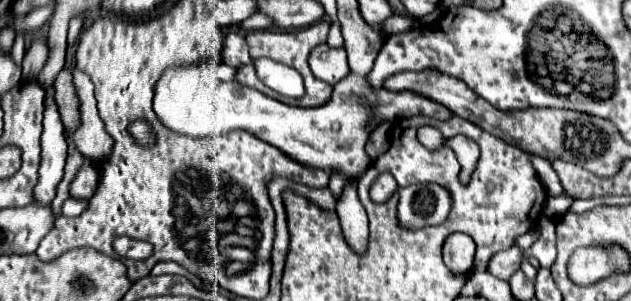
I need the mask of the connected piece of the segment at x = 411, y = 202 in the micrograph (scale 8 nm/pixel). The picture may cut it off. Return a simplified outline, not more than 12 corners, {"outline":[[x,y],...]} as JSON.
{"outline":[[436,183],[400,193],[404,227],[440,225],[452,207]]}

